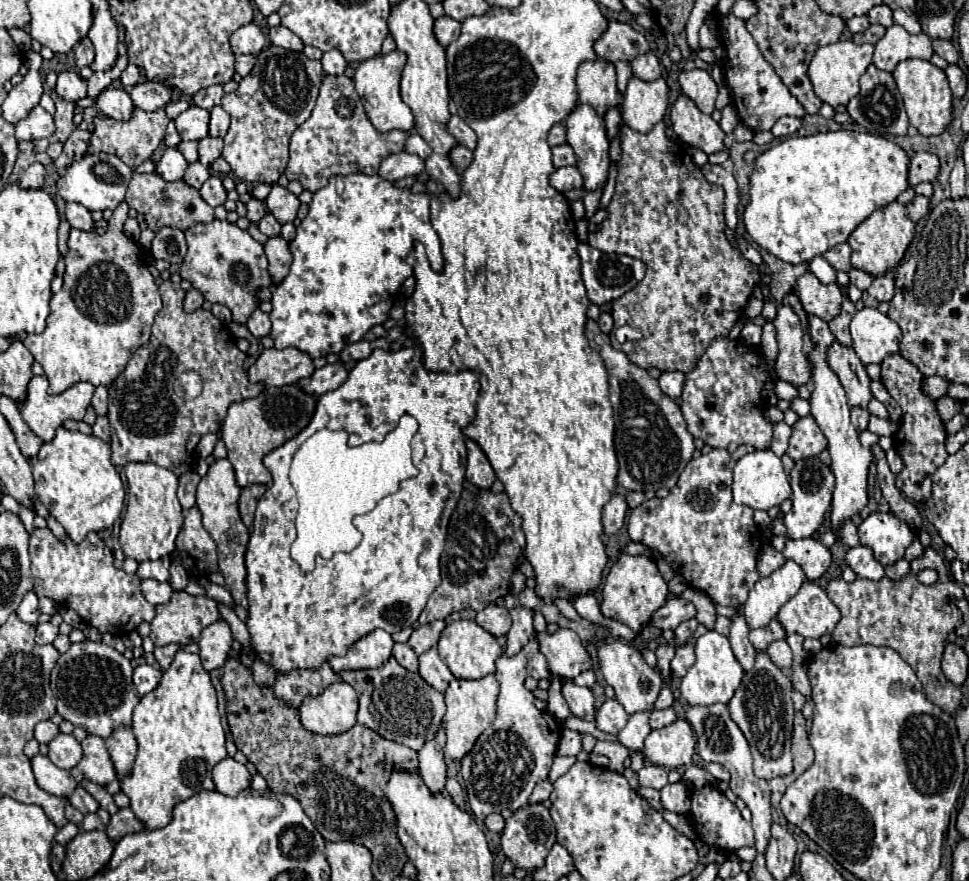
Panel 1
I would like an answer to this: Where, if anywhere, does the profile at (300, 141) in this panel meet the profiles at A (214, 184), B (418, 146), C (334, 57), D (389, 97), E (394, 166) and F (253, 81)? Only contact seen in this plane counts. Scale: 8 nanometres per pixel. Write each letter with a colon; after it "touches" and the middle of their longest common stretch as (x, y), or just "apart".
A: apart
B: touches (405, 141)
C: touches (334, 74)
D: touches (367, 115)
E: touches (387, 156)
F: touches (302, 122)

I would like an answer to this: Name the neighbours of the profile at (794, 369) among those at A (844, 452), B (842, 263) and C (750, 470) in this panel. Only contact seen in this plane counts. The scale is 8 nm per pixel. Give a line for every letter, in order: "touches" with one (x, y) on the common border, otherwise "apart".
A: touches (810, 372)
B: apart
C: apart

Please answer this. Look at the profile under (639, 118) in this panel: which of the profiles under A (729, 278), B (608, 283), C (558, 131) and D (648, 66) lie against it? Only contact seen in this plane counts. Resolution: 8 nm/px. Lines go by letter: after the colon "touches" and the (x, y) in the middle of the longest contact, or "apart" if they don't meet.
A: touches (637, 130)
B: apart
C: apart
D: touches (646, 80)

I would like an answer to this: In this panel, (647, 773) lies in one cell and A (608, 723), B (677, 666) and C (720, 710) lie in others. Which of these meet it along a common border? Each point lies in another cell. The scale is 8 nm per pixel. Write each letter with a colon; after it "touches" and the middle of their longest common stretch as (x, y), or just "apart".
A: apart
B: apart
C: apart

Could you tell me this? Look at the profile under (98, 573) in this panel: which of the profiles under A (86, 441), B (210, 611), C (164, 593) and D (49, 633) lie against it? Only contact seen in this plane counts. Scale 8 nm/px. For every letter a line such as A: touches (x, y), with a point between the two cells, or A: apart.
A: touches (84, 538)
B: touches (154, 614)
C: touches (144, 596)
D: apart

